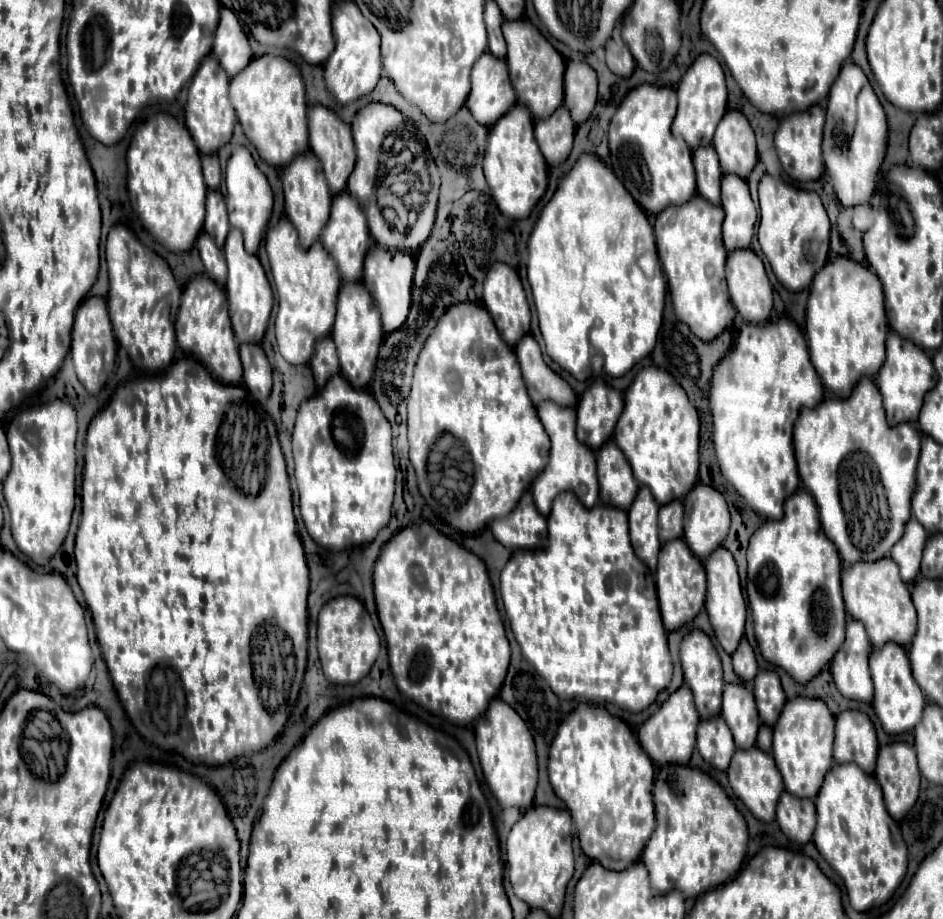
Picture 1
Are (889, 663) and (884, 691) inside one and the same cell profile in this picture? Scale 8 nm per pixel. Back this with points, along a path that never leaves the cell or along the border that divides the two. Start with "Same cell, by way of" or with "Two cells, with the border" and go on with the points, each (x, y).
Same cell, by way of (880, 674)

